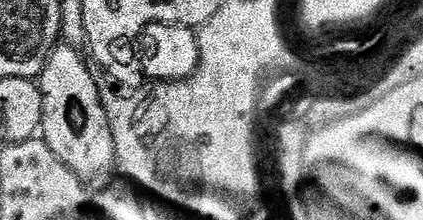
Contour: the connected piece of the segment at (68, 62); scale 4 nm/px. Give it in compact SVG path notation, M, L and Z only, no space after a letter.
M55 45L46 66L40 74L42 86L41 140L56 151L60 163L64 163L83 181L93 182L93 177L102 177L116 165L114 136L108 123L104 93L98 90L98 81L86 66L82 53L70 45Z

